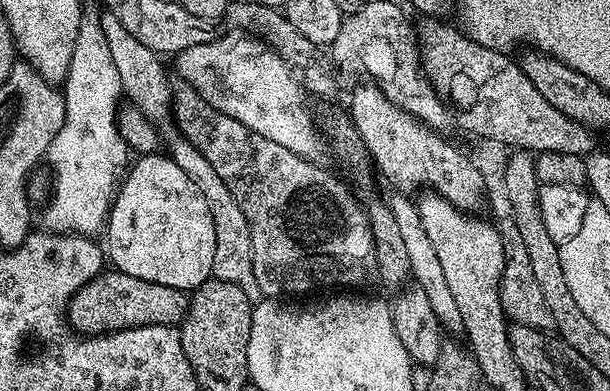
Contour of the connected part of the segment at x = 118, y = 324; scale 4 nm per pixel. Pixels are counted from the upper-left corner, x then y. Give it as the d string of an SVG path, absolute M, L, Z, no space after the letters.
M103 269L92 281L88 281L82 286L75 295L70 298L70 306L66 308L66 317L71 327L77 334L83 337L92 335L108 335L112 331L123 331L124 329L132 329L133 327L151 327L152 325L160 325L161 327L178 327L182 319L188 313L190 308L190 295L180 289L172 289L172 285L156 285L156 281L143 281L140 277L128 277L128 273L123 271L115 271L113 269Z

